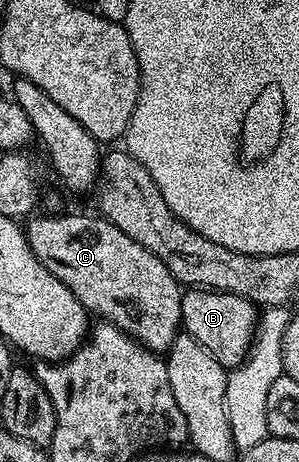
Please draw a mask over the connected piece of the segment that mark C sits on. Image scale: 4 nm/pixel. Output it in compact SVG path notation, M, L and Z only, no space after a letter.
M35 214L26 221L25 231L27 241L33 250L33 254L42 262L50 272L82 302L88 313L100 312L102 319L109 324L115 324L125 334L129 334L136 342L143 344L150 352L166 354L173 346L173 342L179 337L183 315L181 314L181 302L184 289L177 278L141 242L133 242L125 230L117 230L113 222L103 219L98 214L92 216L55 216L59 214L47 214L51 216L39 216Z

